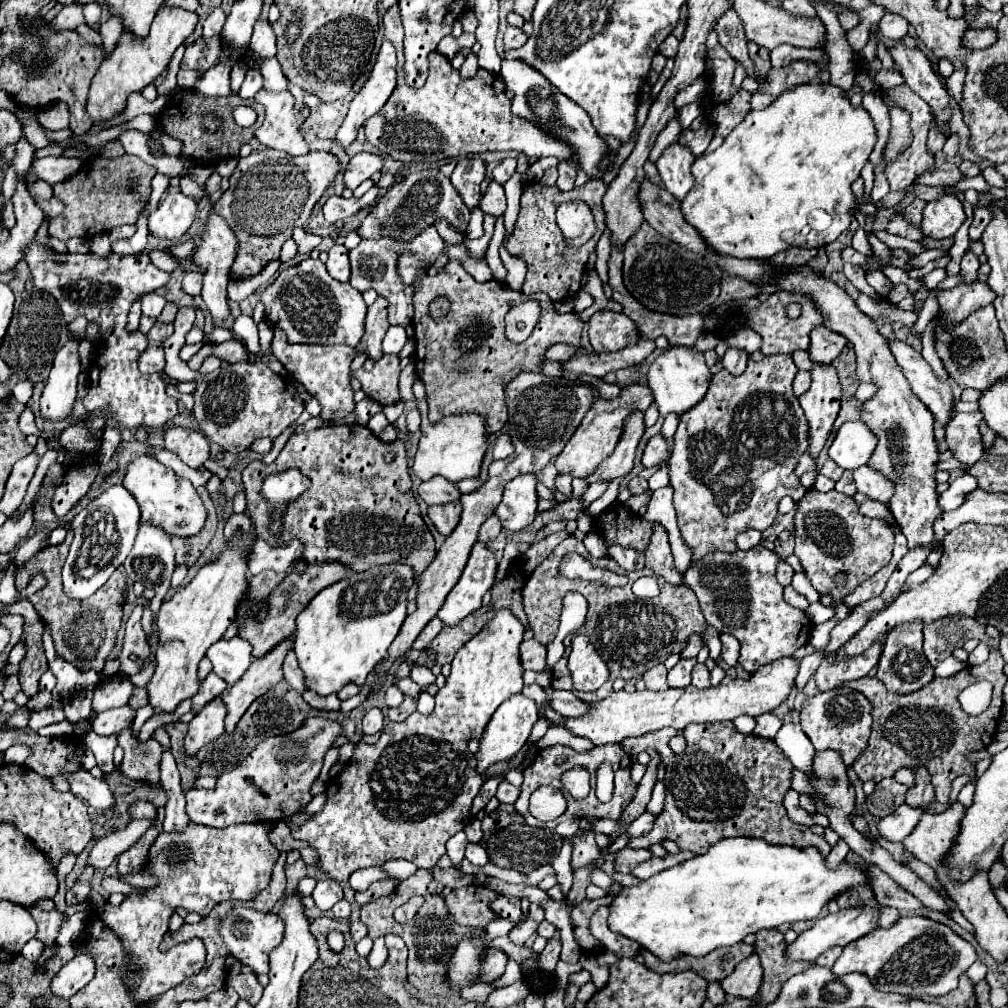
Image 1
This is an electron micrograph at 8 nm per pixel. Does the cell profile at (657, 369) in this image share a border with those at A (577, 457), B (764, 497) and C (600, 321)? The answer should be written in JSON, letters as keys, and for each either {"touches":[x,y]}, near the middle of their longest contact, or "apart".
{"A":{"touches":[650,392]},"B":{"touches":[699,399]},"C":"apart"}

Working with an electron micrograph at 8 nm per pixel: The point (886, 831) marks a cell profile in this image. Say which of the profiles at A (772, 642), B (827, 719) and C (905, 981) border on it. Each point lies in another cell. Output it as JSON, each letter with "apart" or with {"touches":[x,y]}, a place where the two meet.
{"A":"apart","B":"apart","C":"apart"}

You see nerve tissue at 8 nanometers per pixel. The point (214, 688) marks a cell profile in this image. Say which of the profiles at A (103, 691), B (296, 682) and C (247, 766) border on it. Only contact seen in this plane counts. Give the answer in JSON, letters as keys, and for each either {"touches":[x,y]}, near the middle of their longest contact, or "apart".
{"A":"apart","B":"apart","C":"apart"}

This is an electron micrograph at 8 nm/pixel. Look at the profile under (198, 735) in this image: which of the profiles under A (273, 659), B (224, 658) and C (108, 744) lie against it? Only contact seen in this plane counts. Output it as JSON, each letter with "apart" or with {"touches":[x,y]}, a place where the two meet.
{"A":{"touches":[226,713]},"B":"apart","C":"apart"}

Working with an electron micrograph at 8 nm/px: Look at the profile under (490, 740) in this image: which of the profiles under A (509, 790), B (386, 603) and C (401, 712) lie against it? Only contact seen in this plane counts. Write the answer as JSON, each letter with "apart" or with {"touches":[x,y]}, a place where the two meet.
{"A":"apart","B":"apart","C":"apart"}

